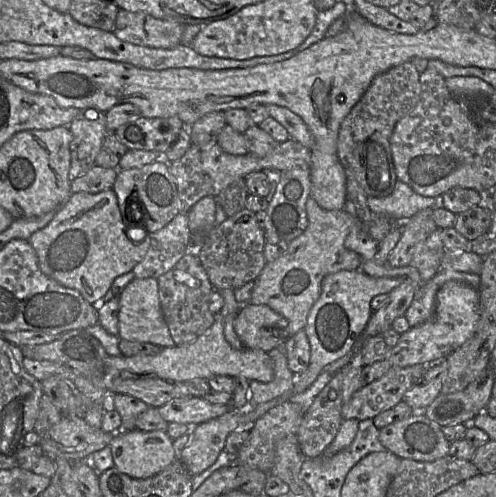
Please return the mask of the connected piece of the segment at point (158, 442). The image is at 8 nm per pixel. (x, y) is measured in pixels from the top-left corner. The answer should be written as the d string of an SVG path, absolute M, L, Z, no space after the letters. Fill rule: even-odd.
M134 429L115 433L109 447L116 469L132 478L146 479L175 460L172 443L173 440L164 431Z

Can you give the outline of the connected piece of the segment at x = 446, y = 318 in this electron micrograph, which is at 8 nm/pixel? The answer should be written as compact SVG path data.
M455 281L443 284L436 295L433 316L423 324L410 327L400 334L397 344L389 351L386 361L392 367L408 367L445 358L465 344L475 333L479 320L479 292L472 286Z

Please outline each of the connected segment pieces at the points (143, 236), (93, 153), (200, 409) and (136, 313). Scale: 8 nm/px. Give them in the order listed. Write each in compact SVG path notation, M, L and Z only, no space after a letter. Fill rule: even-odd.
M109 189L96 194L71 193L58 209L50 223L29 238L36 251L41 271L64 287L77 290L90 304L98 306L115 278L128 273L143 260L150 244L151 234L130 225L122 218L114 190Z
M93 108L79 111L67 127L72 135L69 171L72 181L95 164L103 140L109 132L106 127L105 113Z
M179 397L167 402L158 410L168 423L178 422L196 426L218 418L233 408L229 404L212 404L202 397Z
M155 278L133 279L118 295L118 336L129 341L147 342L162 348L175 344L161 309L158 281Z

